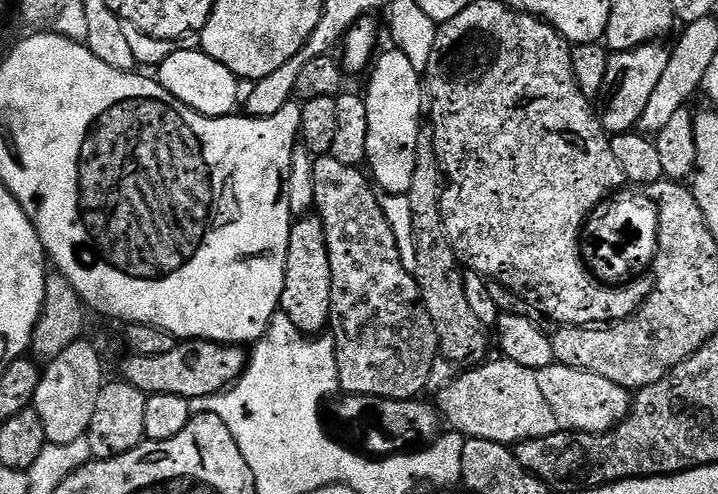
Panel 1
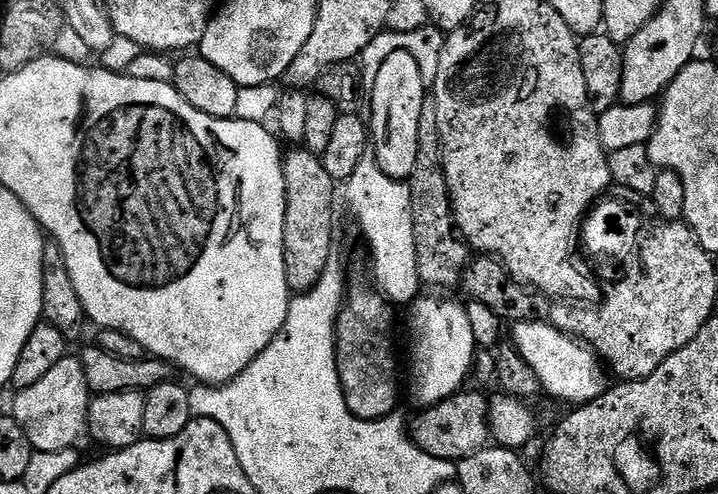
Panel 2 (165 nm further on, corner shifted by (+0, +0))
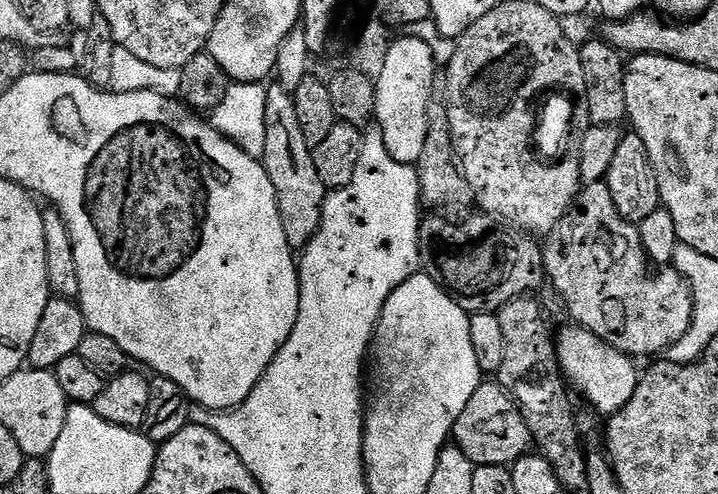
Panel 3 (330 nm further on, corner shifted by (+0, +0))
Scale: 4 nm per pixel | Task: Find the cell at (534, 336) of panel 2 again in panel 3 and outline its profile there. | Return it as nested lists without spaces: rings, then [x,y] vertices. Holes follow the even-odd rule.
[[[571,327],[562,329],[555,337],[556,356],[560,360],[560,370],[564,374],[564,379],[593,404],[589,405],[601,417],[613,416],[615,412],[626,406],[626,402],[630,402],[630,398],[634,398],[638,379],[637,361],[633,357],[622,354],[622,350],[614,350],[614,346],[590,334],[585,328]]]

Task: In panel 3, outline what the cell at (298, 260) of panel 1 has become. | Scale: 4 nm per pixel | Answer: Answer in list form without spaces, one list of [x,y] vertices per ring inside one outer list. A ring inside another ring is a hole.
[[[279,82],[267,85],[266,94],[266,150],[262,163],[266,174],[270,174],[270,182],[274,182],[274,194],[278,198],[278,214],[282,218],[282,230],[286,230],[286,242],[294,250],[303,250],[316,236],[322,222],[326,189],[322,178],[318,178],[318,170],[314,167],[312,148],[302,135],[302,126],[298,122],[298,110],[294,106],[292,92],[283,88]]]

